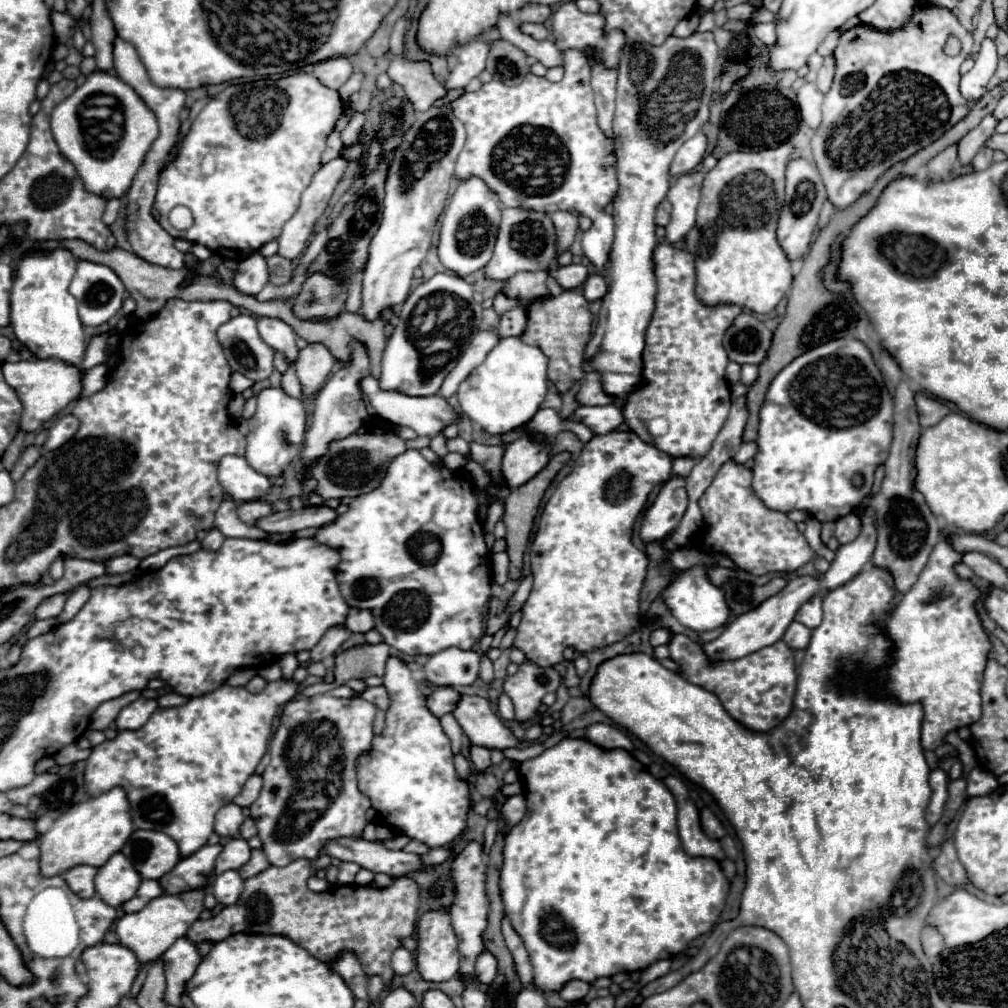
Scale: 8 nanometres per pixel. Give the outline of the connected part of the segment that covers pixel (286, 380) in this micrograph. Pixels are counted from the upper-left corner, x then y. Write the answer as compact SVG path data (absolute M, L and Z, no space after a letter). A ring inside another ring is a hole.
M289 366L287 372L281 376L281 388L291 394L293 398L301 398L301 384L295 376L295 366Z

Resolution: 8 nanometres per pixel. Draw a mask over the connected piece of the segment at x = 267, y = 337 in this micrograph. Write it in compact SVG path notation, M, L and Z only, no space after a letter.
M257 318L257 328L261 338L277 352L283 352L287 362L295 362L299 356L299 348L295 344L297 334L291 326L279 318Z

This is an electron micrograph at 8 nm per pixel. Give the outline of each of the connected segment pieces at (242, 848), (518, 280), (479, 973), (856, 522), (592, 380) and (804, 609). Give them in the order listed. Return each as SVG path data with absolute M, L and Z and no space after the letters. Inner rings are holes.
M231 838L223 846L223 852L215 862L215 874L221 874L225 870L239 870L243 864L249 862L249 858L251 858L251 848L247 840Z
M537 270L537 272L519 272L511 276L505 282L505 292L509 296L521 298L521 306L527 308L529 302L537 298L547 298L549 290L545 286L547 280L547 270Z
M481 952L477 962L475 962L475 976L483 984L491 984L493 978L497 976L497 960L491 952Z
M847 514L837 520L835 538L839 540L839 544L849 544L859 536L859 530L861 530L861 518L857 514Z
M587 372L579 380L579 392L577 392L575 398L583 406L603 406L603 404L613 402L613 398L603 392L603 386L601 386L601 380L599 380L597 372Z
M815 596L813 600L805 602L805 604L799 608L795 620L801 622L801 624L805 624L809 630L813 630L815 626L819 626L819 622L821 622L821 598Z

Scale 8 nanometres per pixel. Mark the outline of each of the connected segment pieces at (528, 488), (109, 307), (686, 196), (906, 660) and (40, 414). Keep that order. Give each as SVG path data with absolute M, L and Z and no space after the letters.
M559 452L555 456L551 456L549 464L535 476L531 478L529 482L525 482L523 486L511 490L511 494L505 498L505 514L503 514L503 522L507 526L507 554L509 554L509 578L511 580L517 580L521 578L521 568L523 568L523 554L525 554L525 548L529 544L529 534L531 534L531 528L533 528L533 520L535 520L535 514L539 510L539 504L541 504L541 498L545 494L545 490L549 488L549 484L553 482L553 478L557 476L557 472L565 466L565 462L571 458L569 452Z
M79 260L77 272L71 280L69 290L79 302L79 318L85 326L101 326L101 324L109 322L109 318L113 318L121 310L121 304L125 300L125 286L119 280L119 276L115 274L115 270L111 270L109 266L103 266L103 264L87 262L87 260Z
M685 174L669 188L667 200L671 202L671 220L665 226L665 240L675 244L685 238L685 234L695 226L695 212L699 206L701 174Z
M939 540L933 548L927 566L923 568L915 586L905 592L899 604L885 616L885 628L895 644L893 648L893 664L879 670L877 678L867 682L869 688L883 686L885 694L899 702L923 702L925 720L921 732L921 744L925 750L935 750L943 744L943 738L951 730L959 730L969 726L981 718L981 682L983 670L987 664L987 654L991 650L991 640L983 630L981 618L975 610L975 604L981 600L983 592L971 580L963 580L953 572L953 566L961 562L963 554L959 554L949 542Z
M19 360L19 362L5 362L3 374L7 384L19 394L23 402L23 416L21 416L21 430L33 432L43 426L51 416L61 412L71 400L79 398L83 390L83 376L85 372L79 366L67 364L63 360Z

